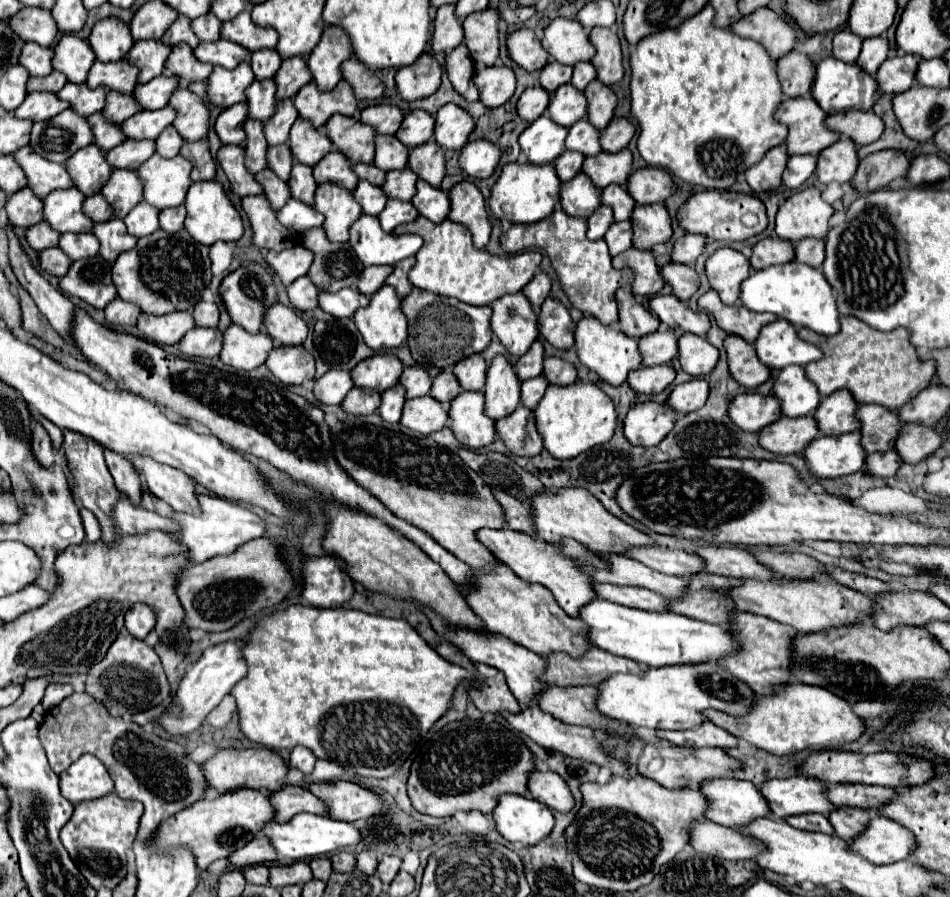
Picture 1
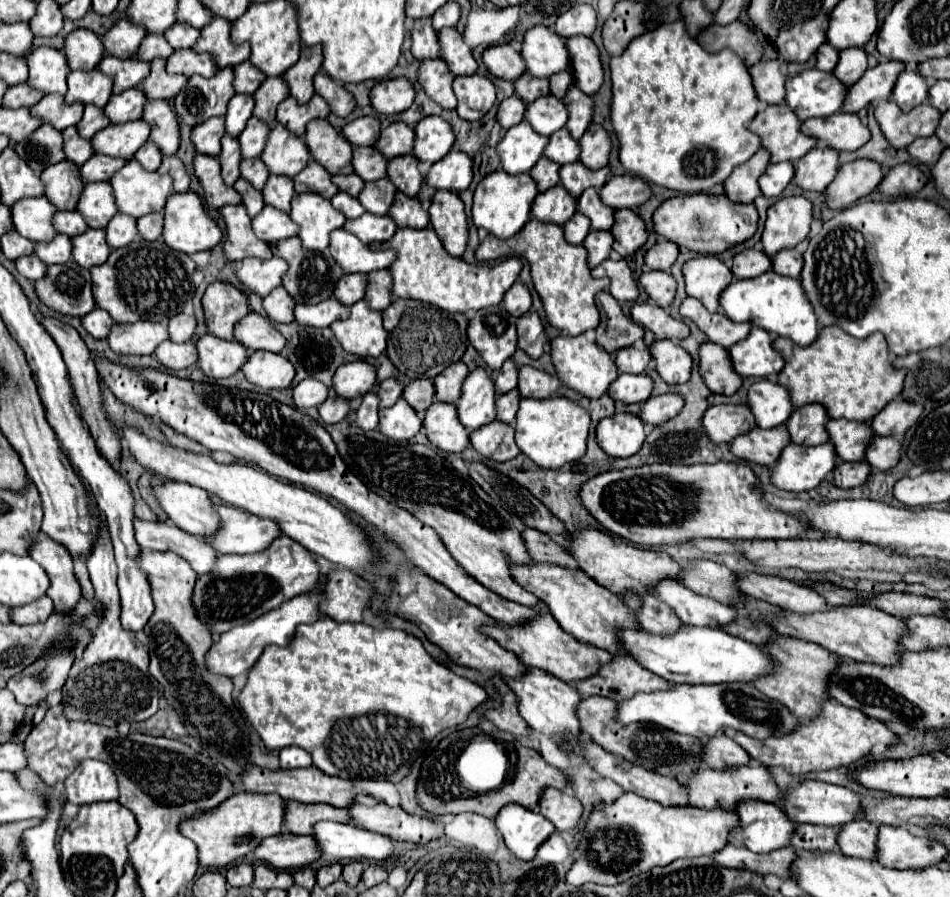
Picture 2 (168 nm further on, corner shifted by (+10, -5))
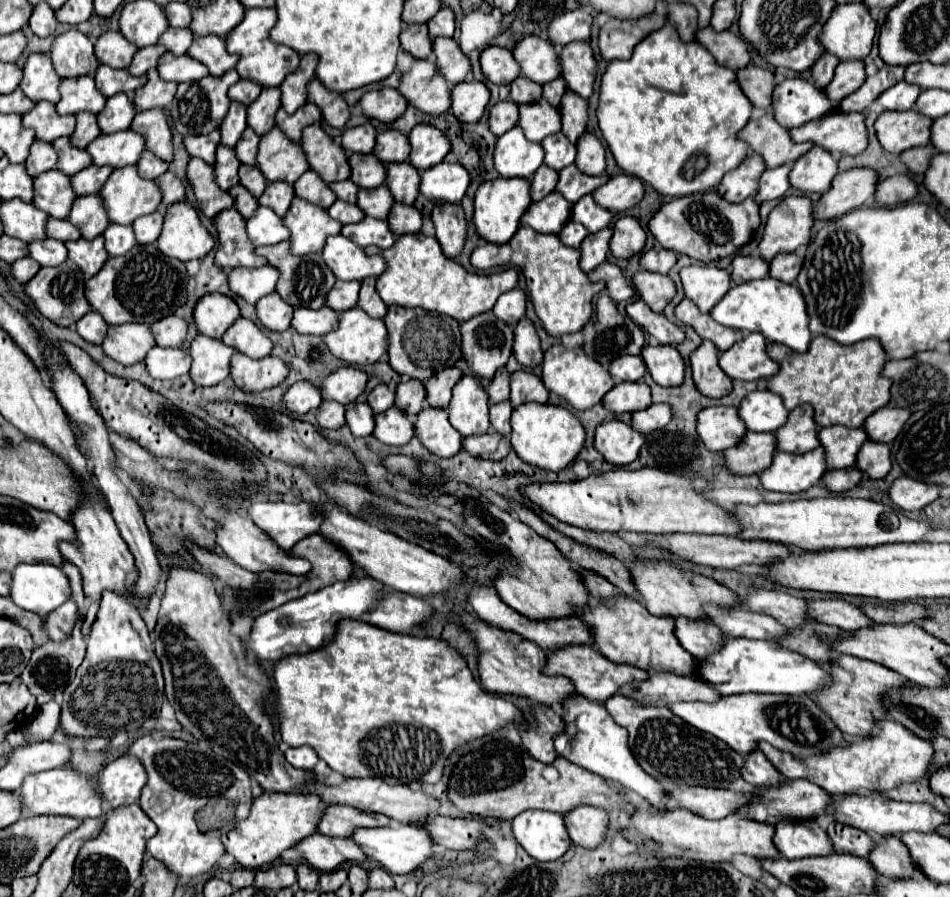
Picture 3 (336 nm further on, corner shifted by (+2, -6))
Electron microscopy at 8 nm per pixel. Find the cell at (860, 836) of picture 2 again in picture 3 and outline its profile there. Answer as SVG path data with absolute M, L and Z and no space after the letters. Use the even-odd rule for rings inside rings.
M879 836L875 838L875 848L867 856L877 874L887 878L911 878L911 874L921 874L909 858L909 850L897 836Z

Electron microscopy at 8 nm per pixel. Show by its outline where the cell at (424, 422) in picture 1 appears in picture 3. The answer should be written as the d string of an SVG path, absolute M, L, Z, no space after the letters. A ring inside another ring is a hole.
M397 406L375 416L373 436L387 446L403 446L415 436L415 424Z

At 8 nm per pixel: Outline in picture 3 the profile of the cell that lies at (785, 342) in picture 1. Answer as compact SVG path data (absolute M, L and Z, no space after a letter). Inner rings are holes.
M761 332L747 334L741 342L721 352L719 366L733 380L759 380L779 372L779 364L767 354L767 338Z

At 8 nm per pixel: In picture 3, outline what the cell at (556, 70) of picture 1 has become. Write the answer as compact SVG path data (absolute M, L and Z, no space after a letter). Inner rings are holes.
M519 76L517 80L511 82L511 100L517 104L529 104L529 102L539 102L543 98L543 86Z

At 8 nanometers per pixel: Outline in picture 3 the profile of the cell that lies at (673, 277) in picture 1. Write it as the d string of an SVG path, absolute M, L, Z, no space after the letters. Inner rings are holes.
M637 272L633 276L633 284L641 300L645 300L653 312L663 312L663 308L673 300L677 288L669 276L657 272Z

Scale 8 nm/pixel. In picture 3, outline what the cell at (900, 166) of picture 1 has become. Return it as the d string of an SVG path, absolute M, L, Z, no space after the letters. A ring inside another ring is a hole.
M853 168L837 174L829 192L815 204L815 218L833 220L863 206L863 202L875 194L877 182L879 174L871 168Z

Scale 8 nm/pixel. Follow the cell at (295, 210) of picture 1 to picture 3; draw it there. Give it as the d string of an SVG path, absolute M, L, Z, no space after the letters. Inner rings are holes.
M259 206L257 214L247 220L247 234L255 246L279 244L291 236L289 228L283 224L283 218L273 214L267 206Z

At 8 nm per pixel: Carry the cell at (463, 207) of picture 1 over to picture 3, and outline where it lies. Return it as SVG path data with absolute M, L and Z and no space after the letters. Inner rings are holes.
M435 204L431 212L431 220L435 224L435 236L445 252L445 256L455 258L461 254L467 238L467 220L465 212L459 204Z

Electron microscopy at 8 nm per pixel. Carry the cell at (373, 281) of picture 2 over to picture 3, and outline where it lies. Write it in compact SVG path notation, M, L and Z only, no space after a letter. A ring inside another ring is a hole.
M365 278L365 282L361 282L359 306L369 316L375 316L375 318L383 318L387 314L387 304L381 300L381 296L375 290L375 278Z

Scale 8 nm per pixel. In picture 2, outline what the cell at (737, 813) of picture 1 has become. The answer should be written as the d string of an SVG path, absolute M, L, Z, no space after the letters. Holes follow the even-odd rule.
M743 801L737 805L739 829L733 831L737 843L749 847L755 853L771 853L789 845L797 823L777 803Z

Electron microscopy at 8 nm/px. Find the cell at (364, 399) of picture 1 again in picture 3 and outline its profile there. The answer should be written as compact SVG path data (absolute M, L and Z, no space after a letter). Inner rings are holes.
M325 400L317 410L317 422L321 428L341 428L345 426L345 406L333 400Z

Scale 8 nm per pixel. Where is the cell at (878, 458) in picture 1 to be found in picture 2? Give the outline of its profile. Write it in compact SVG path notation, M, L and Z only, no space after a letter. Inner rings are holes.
M865 461L837 463L837 469L833 469L831 483L841 489L849 489L849 487L863 485L867 481L867 475L869 475L869 465Z

